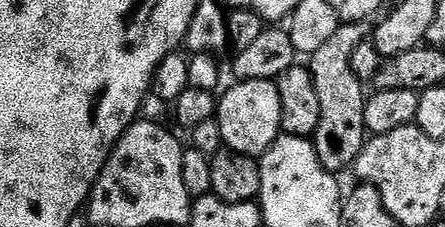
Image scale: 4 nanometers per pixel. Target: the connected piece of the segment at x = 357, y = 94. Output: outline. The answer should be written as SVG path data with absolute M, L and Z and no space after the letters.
M343 23L317 53L310 56L309 66L313 85L317 85L317 98L321 100L321 125L317 125L313 136L316 155L321 166L332 173L340 173L352 166L369 138L365 125L367 95L365 84L355 76L351 68L353 49L365 42L364 24Z

